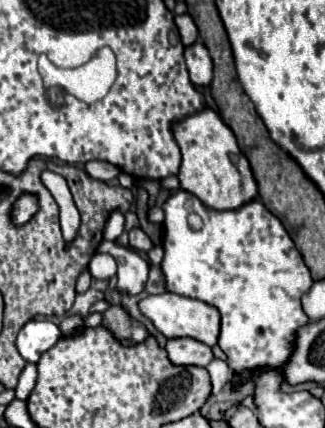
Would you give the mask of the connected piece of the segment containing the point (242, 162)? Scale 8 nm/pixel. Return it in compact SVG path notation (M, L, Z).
M211 108L193 114L173 126L175 140L181 148L183 162L177 174L179 188L195 194L205 206L213 210L239 210L241 206L259 198L257 182L253 180L251 166L237 146L237 140L227 124Z

